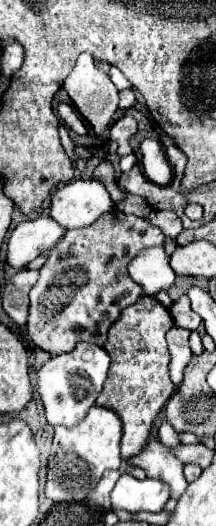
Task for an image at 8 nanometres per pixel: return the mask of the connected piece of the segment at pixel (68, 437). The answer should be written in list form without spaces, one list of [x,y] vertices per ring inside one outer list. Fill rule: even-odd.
[[[92,407],[86,417],[74,427],[58,425],[54,429],[52,451],[48,457],[44,495],[54,503],[84,501],[96,487],[104,471],[120,467],[120,437],[122,423],[118,421],[118,415],[114,411],[108,411],[106,407]]]

